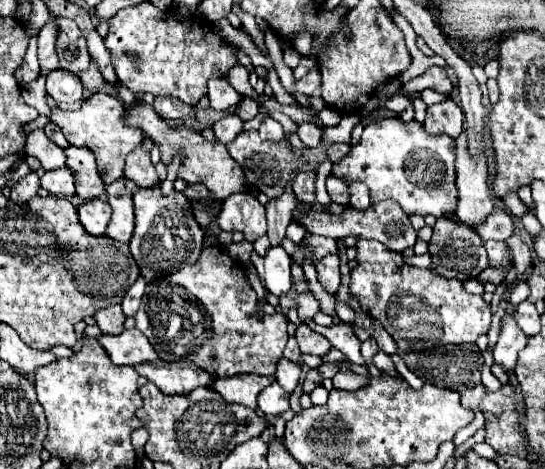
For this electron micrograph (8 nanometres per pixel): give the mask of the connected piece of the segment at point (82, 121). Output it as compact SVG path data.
M101 91L93 93L77 111L63 111L59 107L51 107L51 121L59 125L67 141L75 147L87 147L95 153L99 173L103 175L103 183L107 185L123 177L127 153L131 153L143 141L143 131L139 131L137 127L127 127L127 121L123 119L123 111L125 105L115 95L101 93Z

